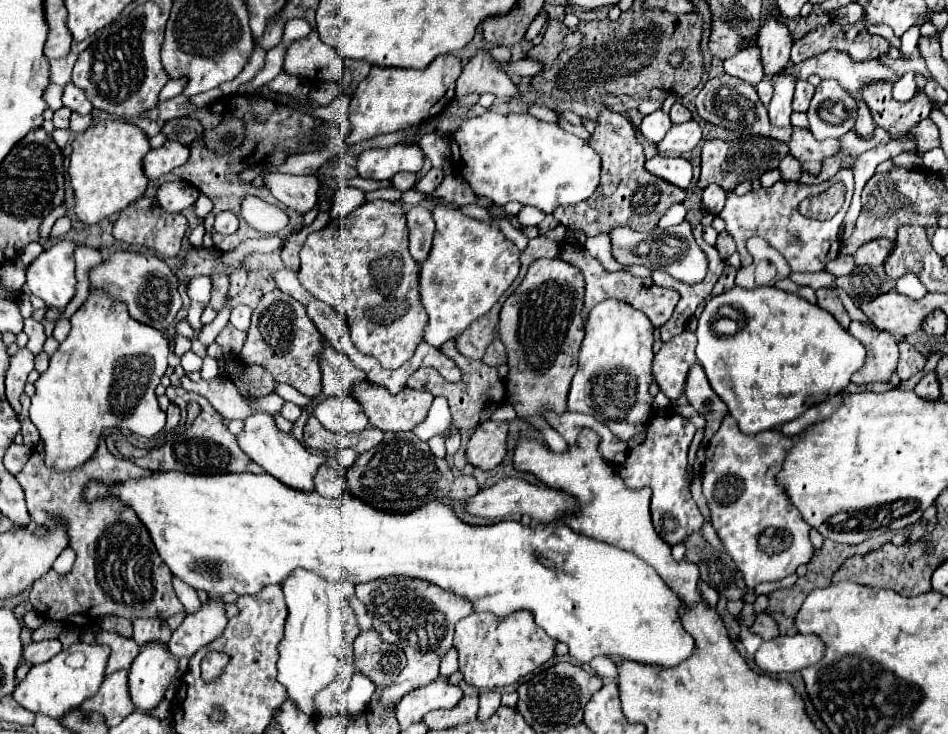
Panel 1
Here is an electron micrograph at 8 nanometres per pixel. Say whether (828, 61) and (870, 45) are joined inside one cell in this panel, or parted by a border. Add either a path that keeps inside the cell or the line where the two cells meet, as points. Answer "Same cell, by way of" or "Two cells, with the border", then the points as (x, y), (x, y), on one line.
Two cells, with the border (815, 59), (817, 59), (819, 54), (831, 50), (840, 50), (847, 54), (851, 60), (860, 63), (877, 59)

